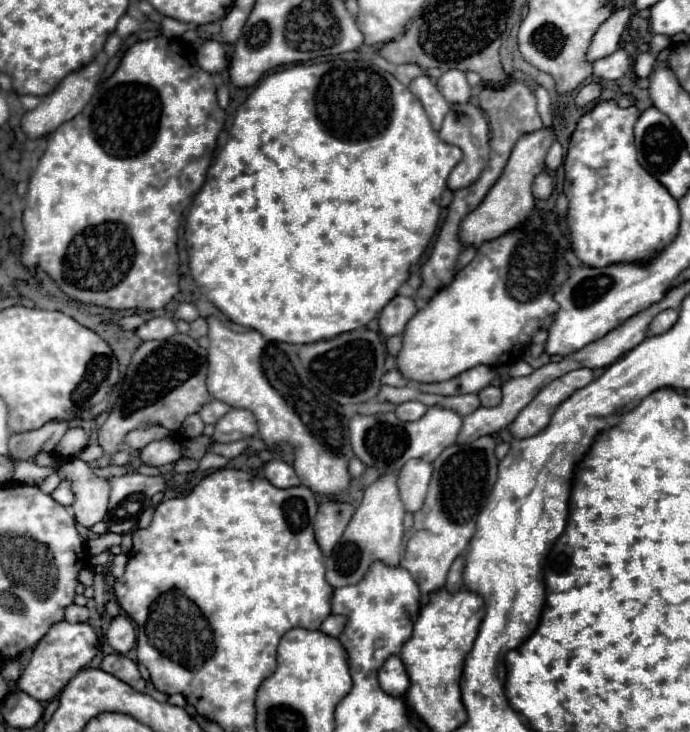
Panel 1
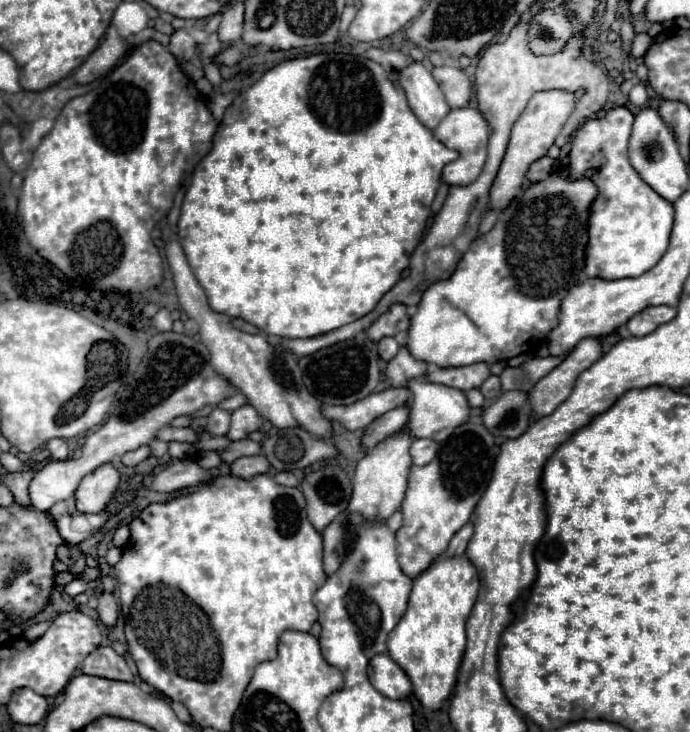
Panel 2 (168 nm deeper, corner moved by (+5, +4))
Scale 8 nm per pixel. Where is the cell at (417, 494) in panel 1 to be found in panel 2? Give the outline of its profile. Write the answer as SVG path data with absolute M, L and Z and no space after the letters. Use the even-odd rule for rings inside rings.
M415 439L411 443L411 459L413 465L427 465L437 455L437 443L431 439Z

